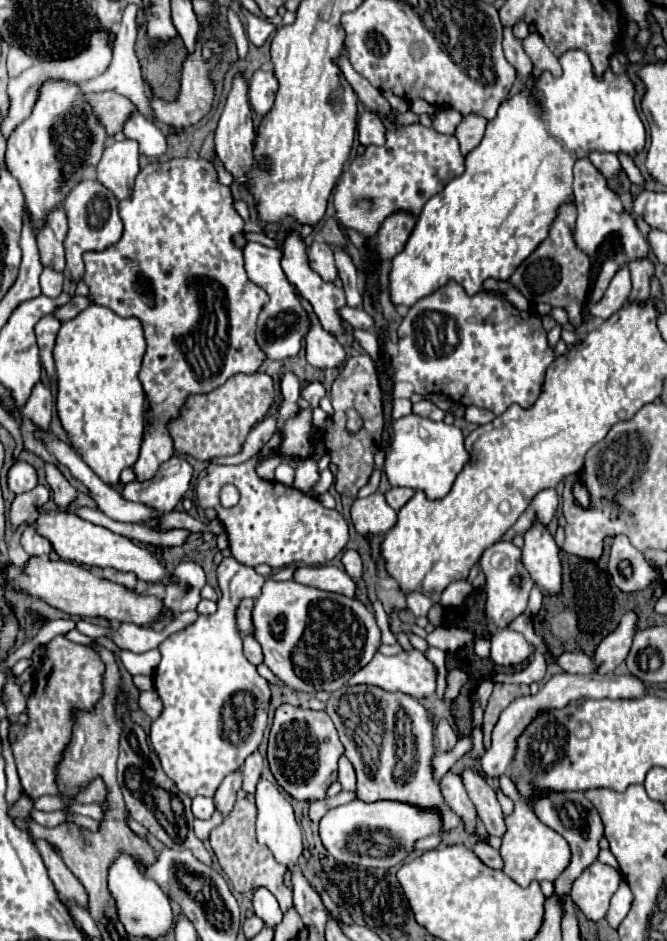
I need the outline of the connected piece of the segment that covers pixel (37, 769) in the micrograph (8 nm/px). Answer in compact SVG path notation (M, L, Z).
M55 636L47 644L47 652L41 660L43 674L37 676L35 694L27 700L29 722L13 746L23 790L31 798L39 798L43 794L59 794L57 766L63 760L63 752L71 740L73 712L91 712L105 692L105 664L95 648L75 644L65 636Z

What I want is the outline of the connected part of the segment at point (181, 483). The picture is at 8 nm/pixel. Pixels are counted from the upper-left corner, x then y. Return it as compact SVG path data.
M173 456L159 466L155 476L145 482L123 486L121 494L131 502L141 502L155 508L159 514L171 512L189 488L193 468L183 456Z

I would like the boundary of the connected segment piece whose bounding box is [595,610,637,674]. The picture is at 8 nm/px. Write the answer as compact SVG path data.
M629 610L623 614L619 626L597 646L595 664L599 674L613 672L625 660L635 632L637 632L637 614Z

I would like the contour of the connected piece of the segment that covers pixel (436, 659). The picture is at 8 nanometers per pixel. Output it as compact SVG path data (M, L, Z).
M430 647L425 652L425 656L437 668L437 689L436 689L436 692L443 694L444 690L446 688L445 676L447 674L447 670L446 670L445 663L446 663L447 654L446 654L446 652L444 652L438 648Z

